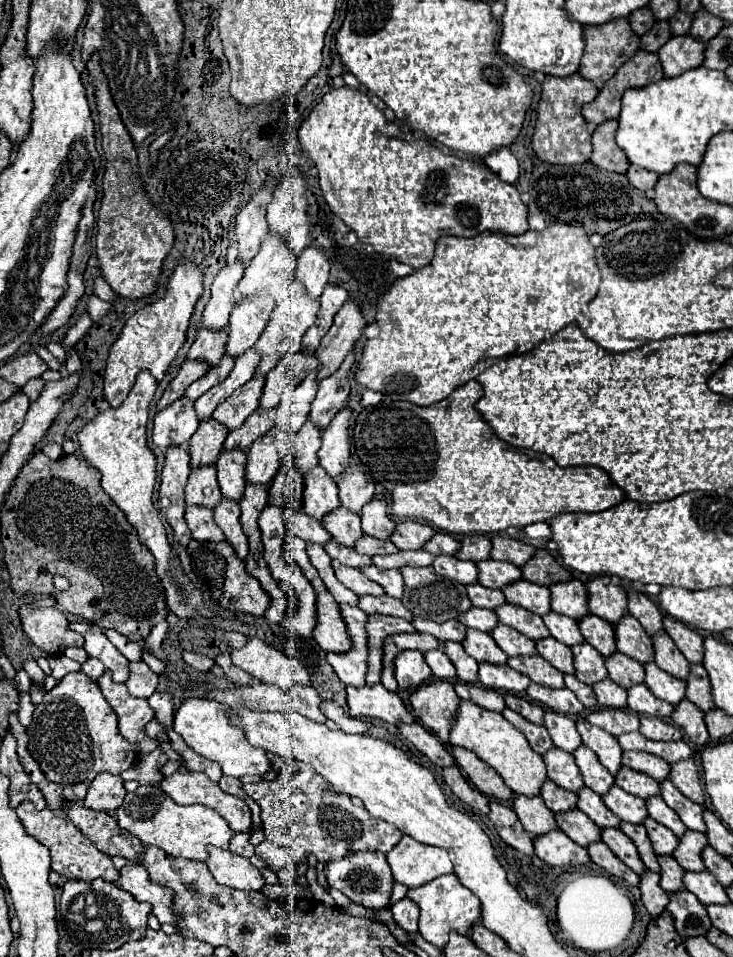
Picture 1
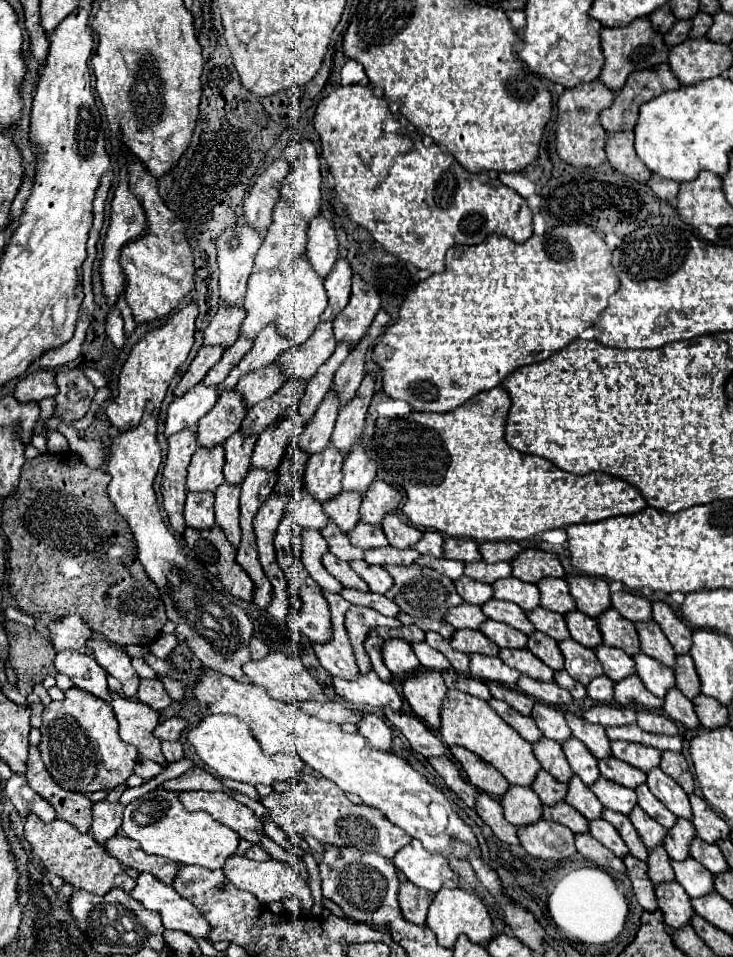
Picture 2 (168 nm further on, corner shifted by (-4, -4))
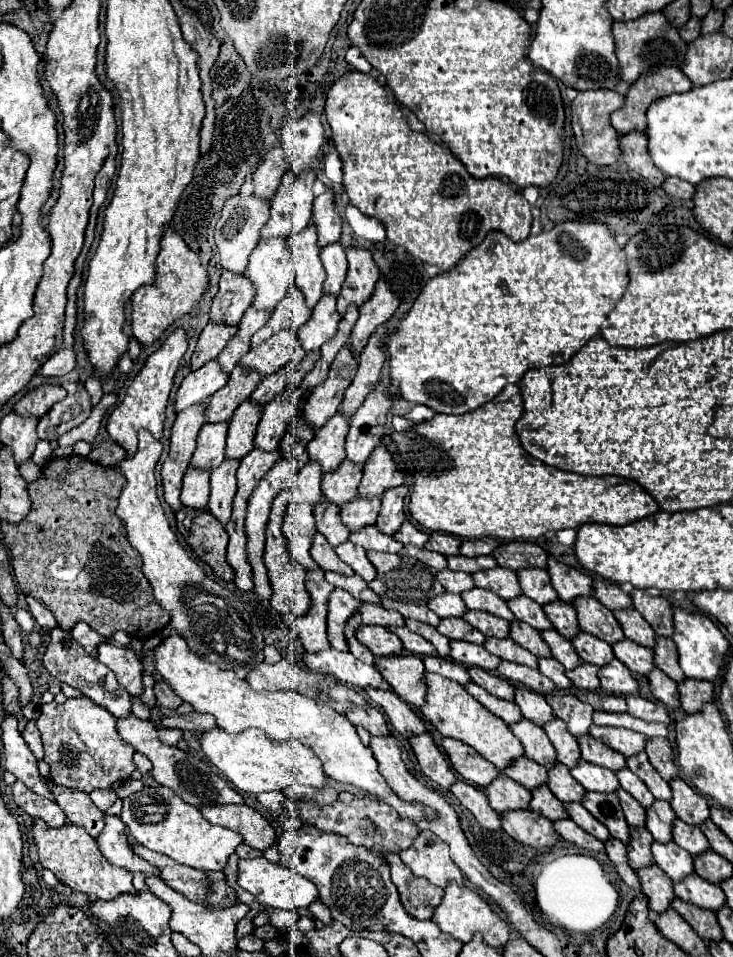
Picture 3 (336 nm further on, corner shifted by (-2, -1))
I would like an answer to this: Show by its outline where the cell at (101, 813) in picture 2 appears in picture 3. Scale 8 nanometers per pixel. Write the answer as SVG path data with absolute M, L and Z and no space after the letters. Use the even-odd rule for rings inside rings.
M105 816L105 828L97 838L101 854L119 868L125 868L129 872L143 872L145 876L159 876L159 870L155 866L149 866L147 860L137 856L127 842L125 836L125 824L119 816Z

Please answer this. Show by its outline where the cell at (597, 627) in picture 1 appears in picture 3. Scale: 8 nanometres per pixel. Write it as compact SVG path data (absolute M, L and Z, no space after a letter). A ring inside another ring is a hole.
M555 600L555 602L549 602L543 606L547 618L553 622L553 628L565 636L567 640L571 640L575 634L579 634L579 626L577 626L577 612L571 608L569 602L561 602L561 600Z

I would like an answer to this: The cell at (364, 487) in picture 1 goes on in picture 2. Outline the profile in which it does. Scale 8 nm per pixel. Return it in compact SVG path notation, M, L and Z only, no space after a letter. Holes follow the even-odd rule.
M355 445L343 463L343 491L355 491L365 495L369 485L375 481L377 465L367 457L363 445Z

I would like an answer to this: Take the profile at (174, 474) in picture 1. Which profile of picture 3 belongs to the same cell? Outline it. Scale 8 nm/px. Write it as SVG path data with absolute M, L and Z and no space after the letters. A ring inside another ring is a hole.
M193 404L177 414L177 420L171 430L171 450L167 460L163 462L163 492L165 500L173 510L179 510L183 504L179 502L181 480L189 466L189 460L195 452L195 440L205 420L205 404Z

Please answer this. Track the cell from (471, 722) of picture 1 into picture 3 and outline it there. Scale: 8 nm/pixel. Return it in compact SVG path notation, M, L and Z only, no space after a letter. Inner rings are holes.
M427 672L425 686L427 686L425 704L419 710L441 732L441 736L449 736L449 738L469 744L481 756L485 756L491 764L495 764L499 768L499 772L503 772L505 766L509 766L509 762L513 762L513 758L523 756L521 742L517 742L517 738L509 730L509 726L501 718L493 716L471 694L467 694L467 690L461 684L455 684L453 680L447 680L437 674Z

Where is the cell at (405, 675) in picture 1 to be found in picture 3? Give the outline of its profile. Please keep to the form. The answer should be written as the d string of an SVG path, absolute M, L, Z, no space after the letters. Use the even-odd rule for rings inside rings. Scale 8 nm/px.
M359 626L357 640L365 644L375 656L389 656L403 652L401 640L393 632L381 626Z

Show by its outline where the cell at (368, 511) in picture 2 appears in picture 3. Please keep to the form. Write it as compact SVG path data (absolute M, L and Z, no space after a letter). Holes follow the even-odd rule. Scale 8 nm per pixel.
M379 444L377 450L367 458L363 468L363 478L359 484L359 496L381 496L385 490L401 486L403 474L393 462L391 452Z

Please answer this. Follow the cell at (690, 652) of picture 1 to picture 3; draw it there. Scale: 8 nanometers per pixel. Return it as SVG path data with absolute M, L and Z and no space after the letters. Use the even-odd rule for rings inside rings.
M633 588L629 596L633 600L633 608L637 608L643 614L643 618L651 624L651 628L657 634L661 636L673 634L673 622L671 622L673 612L669 600L661 596L651 596L647 590L639 590L639 588Z

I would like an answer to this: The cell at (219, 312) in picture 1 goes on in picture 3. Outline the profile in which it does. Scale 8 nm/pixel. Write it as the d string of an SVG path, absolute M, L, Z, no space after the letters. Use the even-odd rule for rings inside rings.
M235 194L225 202L221 216L217 220L217 226L215 226L215 244L219 248L223 268L233 270L237 274L245 272L245 266L249 262L249 254L253 252L253 248L257 246L257 242L261 238L259 230L269 220L269 206L271 206L269 200L257 198L255 194L249 194L249 196Z

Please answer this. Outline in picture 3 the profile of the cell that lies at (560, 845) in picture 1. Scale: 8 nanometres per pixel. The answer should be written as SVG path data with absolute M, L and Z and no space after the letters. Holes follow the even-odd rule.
M507 810L501 816L503 830L517 842L533 848L553 848L559 840L545 816L533 814L531 810Z

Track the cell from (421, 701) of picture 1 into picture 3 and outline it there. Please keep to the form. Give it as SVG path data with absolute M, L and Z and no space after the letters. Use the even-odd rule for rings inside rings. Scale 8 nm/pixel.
M375 656L375 668L401 700L415 708L425 704L425 668L419 656Z

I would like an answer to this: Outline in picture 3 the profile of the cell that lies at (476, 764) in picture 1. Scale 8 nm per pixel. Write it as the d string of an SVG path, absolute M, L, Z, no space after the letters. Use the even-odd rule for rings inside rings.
M443 738L441 746L443 746L453 770L469 784L483 788L493 778L499 776L499 770L489 760L485 760L481 754L477 754L471 746L467 746L455 738Z

